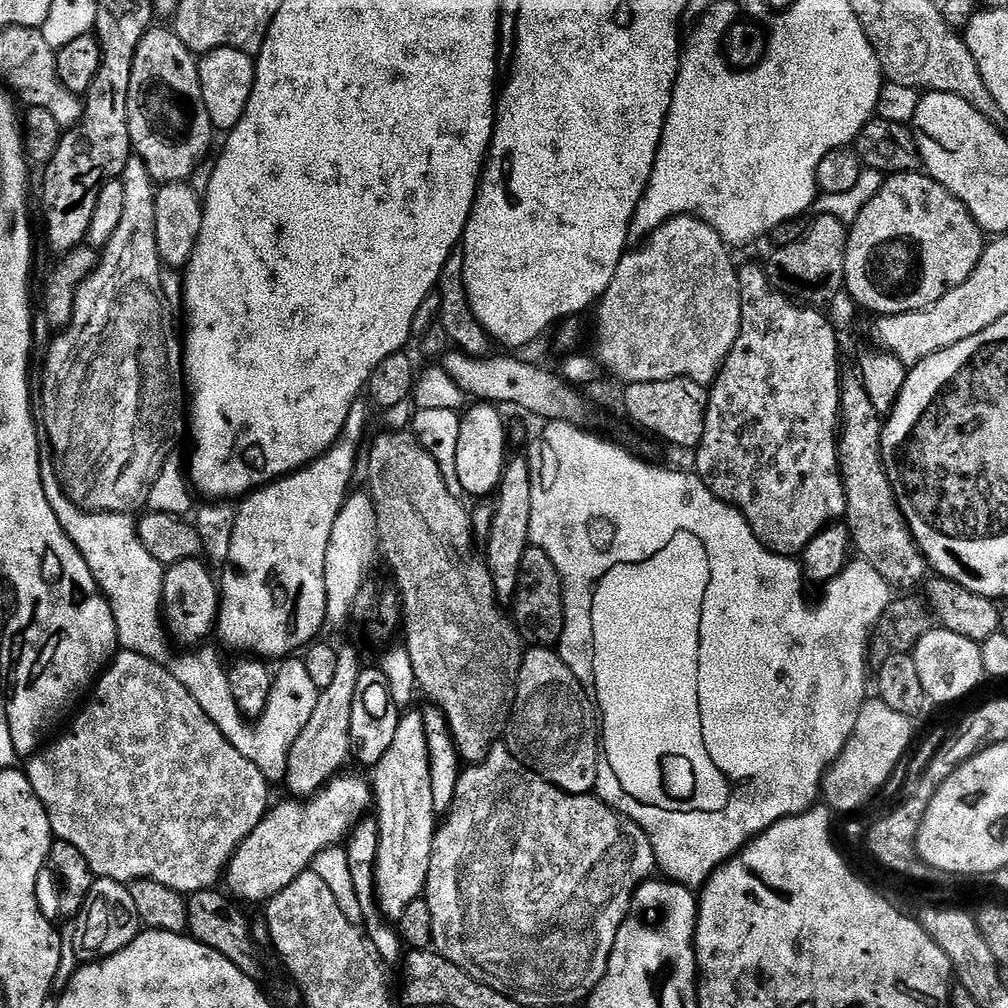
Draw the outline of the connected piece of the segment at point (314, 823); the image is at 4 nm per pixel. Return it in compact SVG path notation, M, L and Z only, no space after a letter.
M337 774L313 796L307 798L288 798L285 804L269 807L259 826L238 846L226 871L227 891L237 901L249 900L252 904L263 905L274 899L290 882L294 882L302 873L309 871L318 854L327 848L343 845L349 832L373 811L374 793L371 783L360 776Z

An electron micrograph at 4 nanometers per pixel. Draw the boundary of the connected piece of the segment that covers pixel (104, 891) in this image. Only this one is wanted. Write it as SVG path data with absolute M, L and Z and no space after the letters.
M97 877L91 886L90 894L83 910L77 917L74 950L78 957L85 955L93 959L104 959L124 949L142 931L140 915L135 909L127 885L123 881Z

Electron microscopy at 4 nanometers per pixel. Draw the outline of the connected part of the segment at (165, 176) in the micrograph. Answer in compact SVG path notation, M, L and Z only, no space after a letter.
M171 27L168 28L148 28L144 33L142 42L138 42L138 54L134 54L134 70L130 73L130 98L128 99L128 129L130 130L130 138L135 155L141 156L146 162L146 170L150 170L153 181L157 185L178 183L180 181L189 181L191 175L194 174L195 168L209 159L212 148L212 136L214 129L211 124L210 114L207 113L206 102L203 101L202 82L199 81L199 63L194 53L178 39L175 31Z

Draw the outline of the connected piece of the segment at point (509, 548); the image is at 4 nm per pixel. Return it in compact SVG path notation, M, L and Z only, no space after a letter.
M527 455L507 457L500 486L494 493L493 522L483 549L488 569L494 578L494 590L501 605L508 606L515 601L518 590L518 574L522 570L522 554L530 546L530 510L533 509L533 483Z

